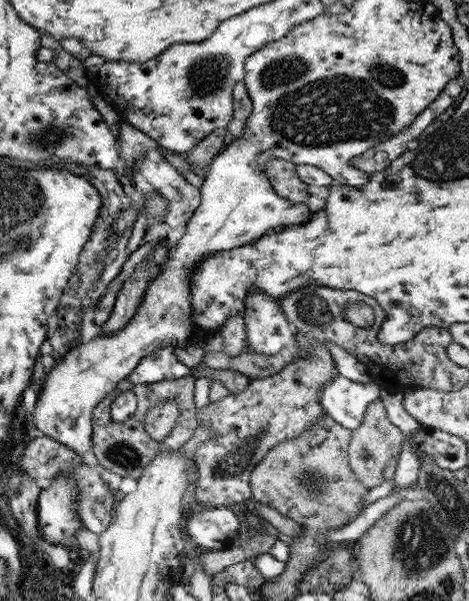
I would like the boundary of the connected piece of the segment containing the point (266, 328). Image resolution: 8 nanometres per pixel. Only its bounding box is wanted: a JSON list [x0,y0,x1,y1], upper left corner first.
[243,290,296,355]

